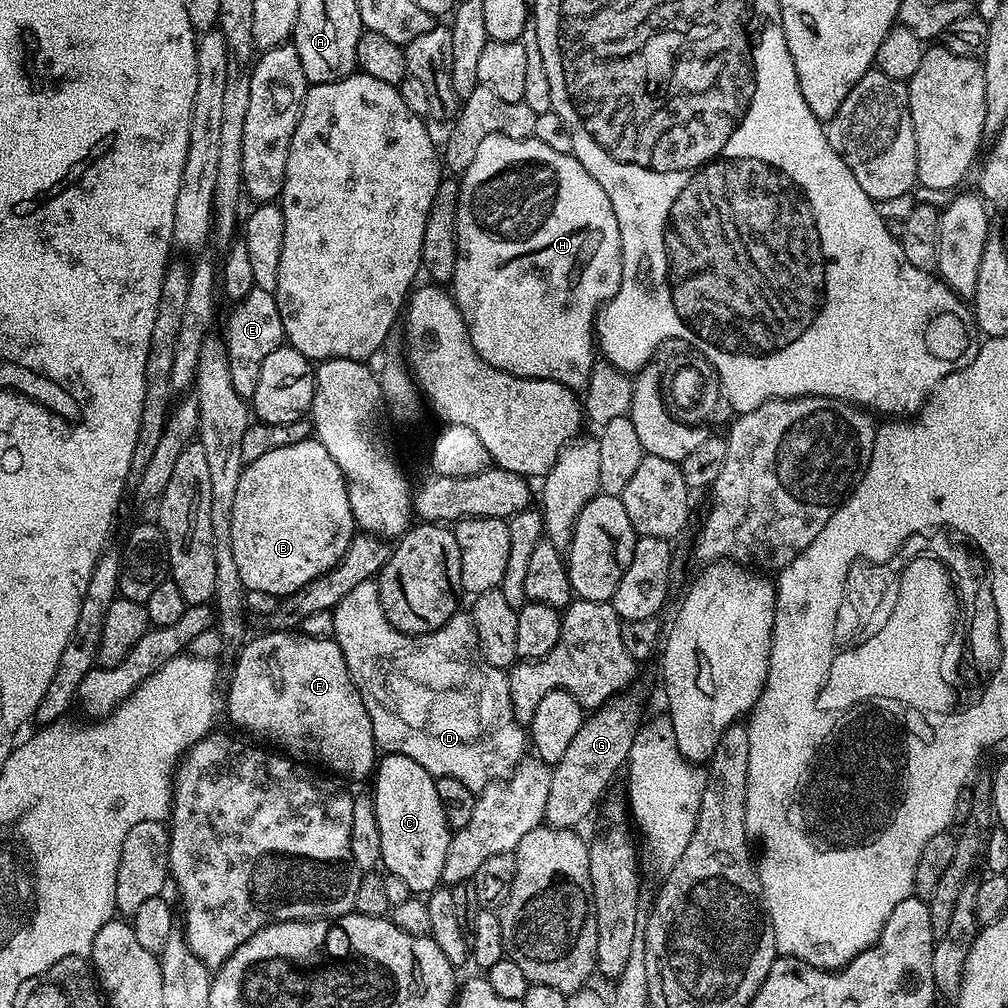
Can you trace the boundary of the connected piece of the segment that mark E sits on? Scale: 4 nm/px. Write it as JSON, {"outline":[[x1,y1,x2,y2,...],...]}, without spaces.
{"outline":[[253,288,244,300,235,305,224,324,222,341,228,352,230,376,233,378,234,390,244,401,251,401,254,389,258,386,258,373,262,371,262,362,266,362,270,350,285,343,282,314,278,314,276,297,273,293]]}

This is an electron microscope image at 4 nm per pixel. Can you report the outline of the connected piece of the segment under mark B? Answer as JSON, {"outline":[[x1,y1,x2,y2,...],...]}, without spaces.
{"outline":[[314,438,294,442,294,446,278,446,278,450,270,450,270,454,262,454,254,462,244,465,244,472,238,481,235,491,233,510,233,550,234,559,238,564,238,575,247,590,263,590,266,594,274,594,278,598,289,596,294,590,309,584,314,578,326,574,346,554,346,546,350,546,354,533,357,531,356,520,350,510,350,498,346,490,346,482,342,470,338,470,338,462,330,458,330,450,319,444]]}

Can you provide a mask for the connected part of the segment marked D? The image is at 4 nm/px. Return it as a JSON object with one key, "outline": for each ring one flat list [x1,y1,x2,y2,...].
{"outline":[[371,579,354,586,354,590,350,590,350,594,346,594,346,598,342,598,342,602,338,602,338,606,332,609,330,619,332,619,333,632,331,635,342,650,342,658,346,658,346,670,350,670,350,678,354,682,358,694,362,694,366,714,370,714,377,749,394,756,414,758,414,762,418,762,418,766,425,768,432,777,449,776,456,778,462,782,462,786,466,786,474,793,479,793,488,785,503,781,511,776,514,769,520,765,520,761,525,759,526,732,514,718,514,710,510,702,510,686,505,669,495,668,484,663,484,655,480,652,476,627,467,611,457,611,456,615,450,618,450,622,446,622,446,626,442,626,438,630,427,632,421,636,411,636,405,632,400,632,394,626,390,626,390,622,386,618,386,610,382,610,379,583,375,579]]}

